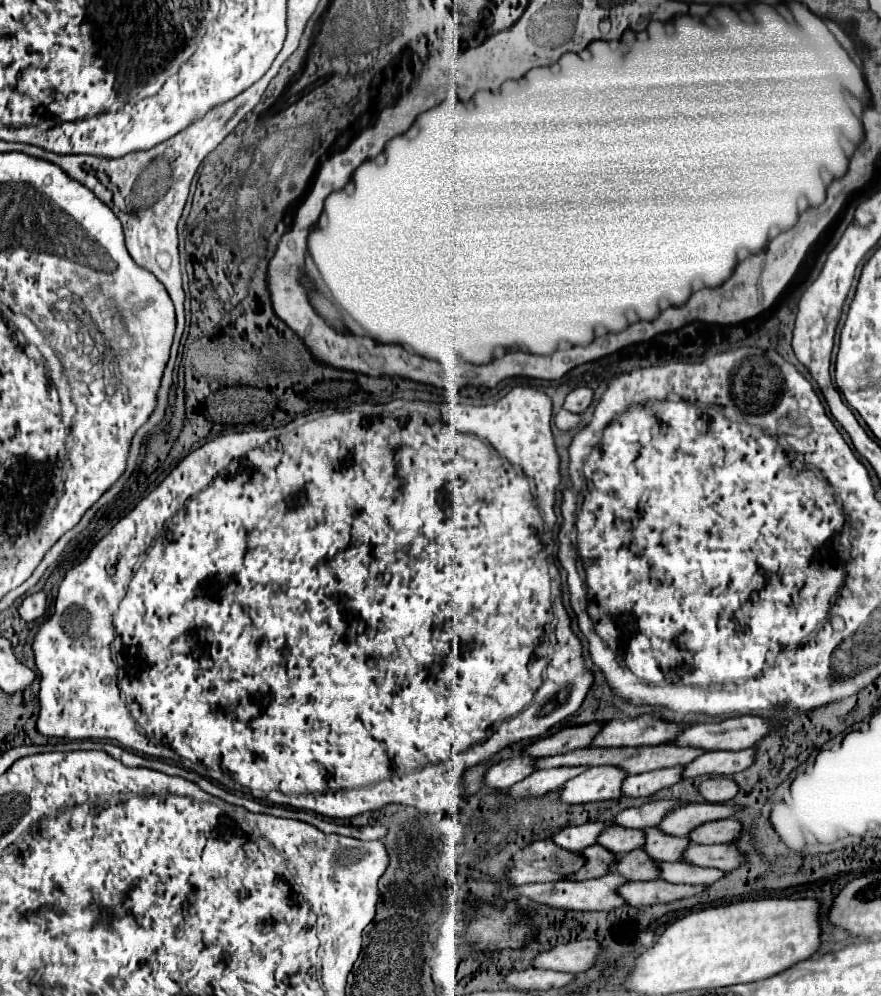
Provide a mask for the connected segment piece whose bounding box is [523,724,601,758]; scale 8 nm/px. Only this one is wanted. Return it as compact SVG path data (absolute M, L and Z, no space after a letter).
M589 724L589 726L575 726L575 728L563 728L555 732L553 736L541 738L529 746L525 746L523 754L529 754L531 758L547 758L557 756L565 752L573 752L579 748L585 748L589 740L601 730L601 724Z

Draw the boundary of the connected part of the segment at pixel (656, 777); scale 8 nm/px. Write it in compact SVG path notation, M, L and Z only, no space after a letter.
M675 766L675 768L665 768L665 770L653 770L653 772L627 776L623 780L623 788L621 788L623 792L621 794L629 796L629 798L653 796L661 788L669 788L675 782L679 782L681 780L681 770L683 770L683 766Z

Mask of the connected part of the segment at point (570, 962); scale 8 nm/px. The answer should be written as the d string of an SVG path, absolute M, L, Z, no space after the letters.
M577 940L567 944L557 944L547 952L539 952L533 960L533 968L557 970L557 972L583 972L591 966L599 944L595 940Z

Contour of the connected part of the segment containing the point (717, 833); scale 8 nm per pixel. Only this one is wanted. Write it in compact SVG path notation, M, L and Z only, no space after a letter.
M713 820L709 824L697 826L691 834L689 840L697 844L729 844L731 840L737 838L741 826L737 820Z

